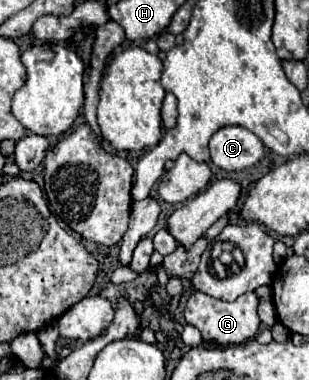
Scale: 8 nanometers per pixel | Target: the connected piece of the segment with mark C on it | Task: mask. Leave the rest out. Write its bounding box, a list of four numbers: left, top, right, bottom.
[210,125,264,171]

